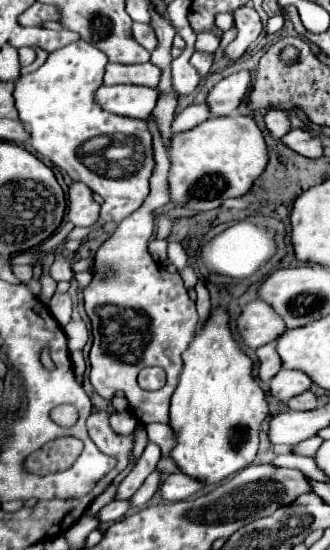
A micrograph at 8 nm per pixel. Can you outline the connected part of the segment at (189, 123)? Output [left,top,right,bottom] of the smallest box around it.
[171,104,209,132]

